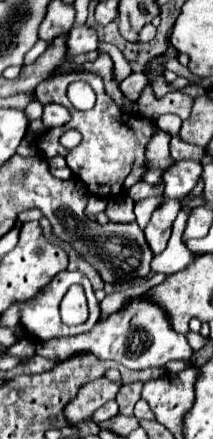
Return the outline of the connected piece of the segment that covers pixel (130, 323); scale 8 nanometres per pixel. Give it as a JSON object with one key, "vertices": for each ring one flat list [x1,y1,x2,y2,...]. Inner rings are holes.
{"vertices":[[133,299,125,309,109,315,105,321,97,323,85,335,59,337,37,343,37,355,49,357,49,359,57,357,59,361,67,359,71,353,79,353,79,351,89,351,89,353,97,355,99,359,115,359,117,363,121,363,129,369,163,367,171,359,189,361,193,357,193,349,189,347,185,335,175,333,167,321,165,311,145,299],[133,359,145,359,145,361,133,361]]}

